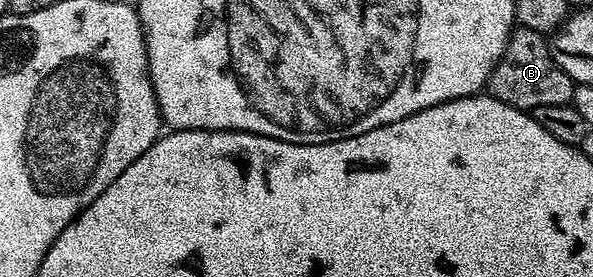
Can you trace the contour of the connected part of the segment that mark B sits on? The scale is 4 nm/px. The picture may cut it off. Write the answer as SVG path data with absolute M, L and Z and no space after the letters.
M522 26L510 35L503 57L495 65L487 84L488 90L499 101L530 113L539 105L572 104L574 86L573 79L559 69L555 57L549 52L546 36Z

